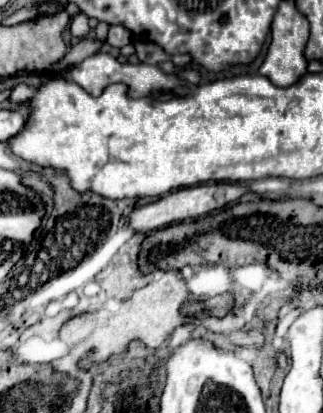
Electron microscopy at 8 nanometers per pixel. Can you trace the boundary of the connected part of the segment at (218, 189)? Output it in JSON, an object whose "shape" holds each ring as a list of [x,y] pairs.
{"shape":[[[214,183],[214,185],[198,185],[198,187],[178,189],[178,191],[172,191],[172,193],[164,195],[164,197],[160,197],[154,203],[146,203],[142,207],[134,207],[134,211],[130,211],[130,215],[128,215],[128,225],[136,233],[148,235],[148,233],[152,233],[156,229],[162,229],[162,227],[168,227],[172,223],[180,223],[180,221],[186,221],[186,219],[194,219],[194,217],[206,215],[206,213],[210,213],[214,209],[222,209],[228,203],[236,201],[238,197],[242,197],[244,193],[246,193],[246,187],[236,185],[236,183]]]}

